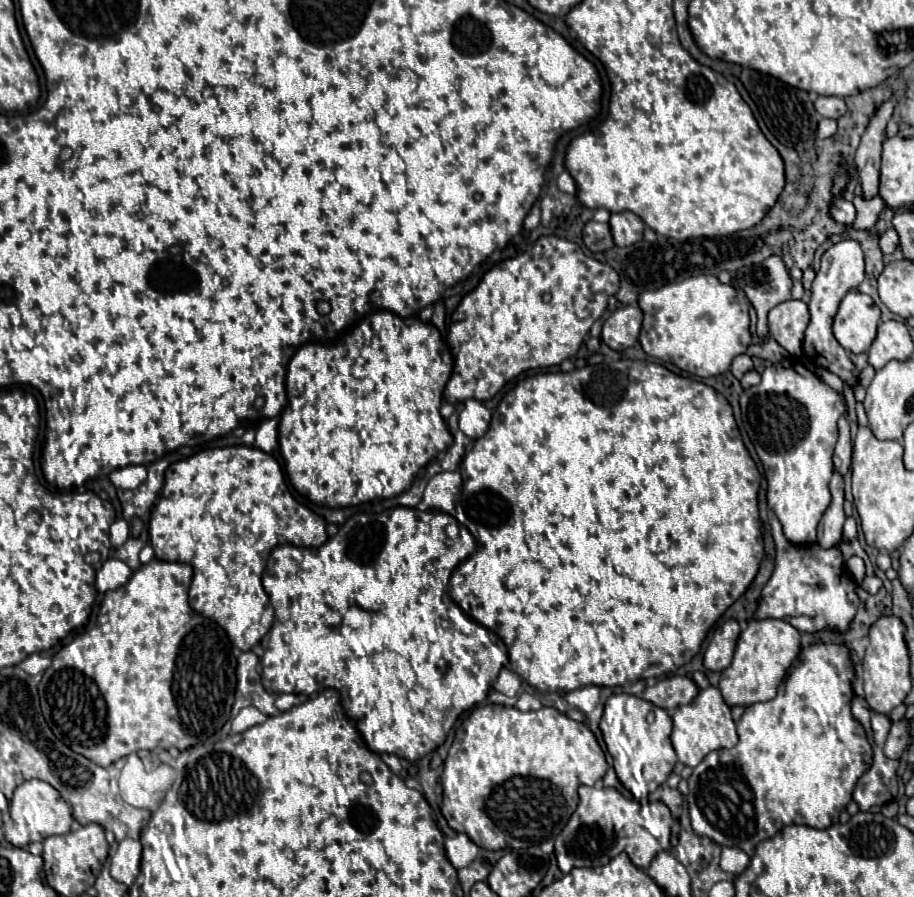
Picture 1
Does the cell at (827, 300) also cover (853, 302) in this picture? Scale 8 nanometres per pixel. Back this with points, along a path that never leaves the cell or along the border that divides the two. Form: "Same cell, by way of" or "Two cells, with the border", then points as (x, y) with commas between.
Two cells, with the border (851, 353), (837, 342), (833, 324), (845, 294), (849, 290), (858, 288)

